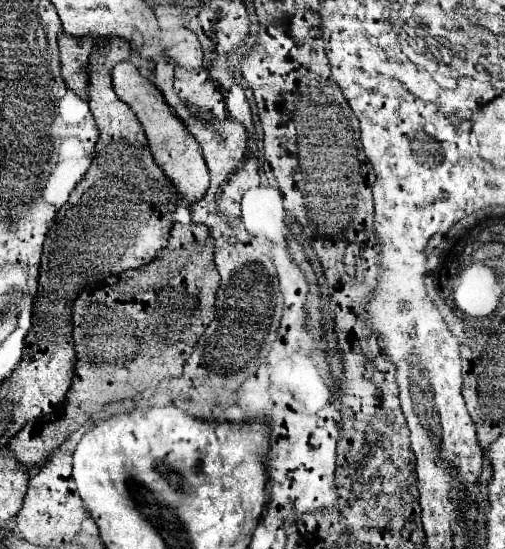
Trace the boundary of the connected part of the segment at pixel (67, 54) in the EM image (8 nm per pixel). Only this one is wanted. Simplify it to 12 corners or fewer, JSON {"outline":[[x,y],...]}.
{"outline":[[58,35],[62,77],[86,99],[94,37]]}

